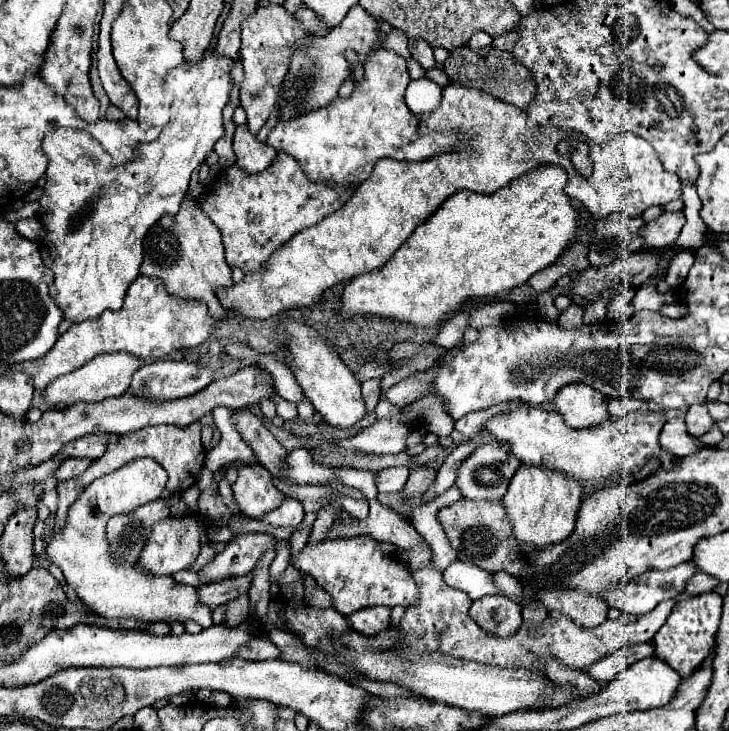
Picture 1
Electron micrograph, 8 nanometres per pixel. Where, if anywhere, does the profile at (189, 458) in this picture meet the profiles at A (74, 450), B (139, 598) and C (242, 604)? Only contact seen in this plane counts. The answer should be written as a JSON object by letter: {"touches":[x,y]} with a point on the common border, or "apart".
{"A":{"touches":[105,449]},"B":{"touches":[111,473]},"C":"apart"}

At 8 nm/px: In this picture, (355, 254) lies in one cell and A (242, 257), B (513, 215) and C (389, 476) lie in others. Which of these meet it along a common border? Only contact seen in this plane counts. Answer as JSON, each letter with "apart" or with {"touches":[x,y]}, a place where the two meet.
{"A":{"touches":[300,231]},"B":{"touches":[445,200]},"C":"apart"}

